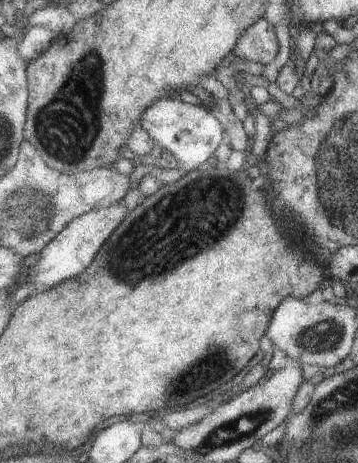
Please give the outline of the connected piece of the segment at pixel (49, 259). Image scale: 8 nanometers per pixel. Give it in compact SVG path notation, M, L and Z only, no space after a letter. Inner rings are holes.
M123 201L104 210L95 210L77 218L42 251L41 258L35 266L31 267L22 286L31 283L35 286L34 295L44 294L88 271L102 250L104 243L111 238L111 235L119 228L120 223L123 223L123 220L127 218L129 211L122 204Z

